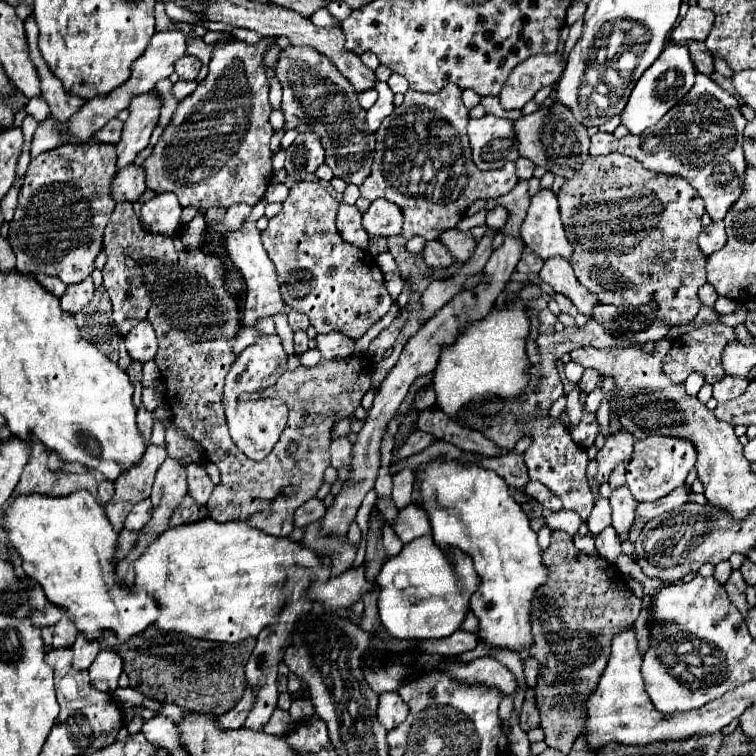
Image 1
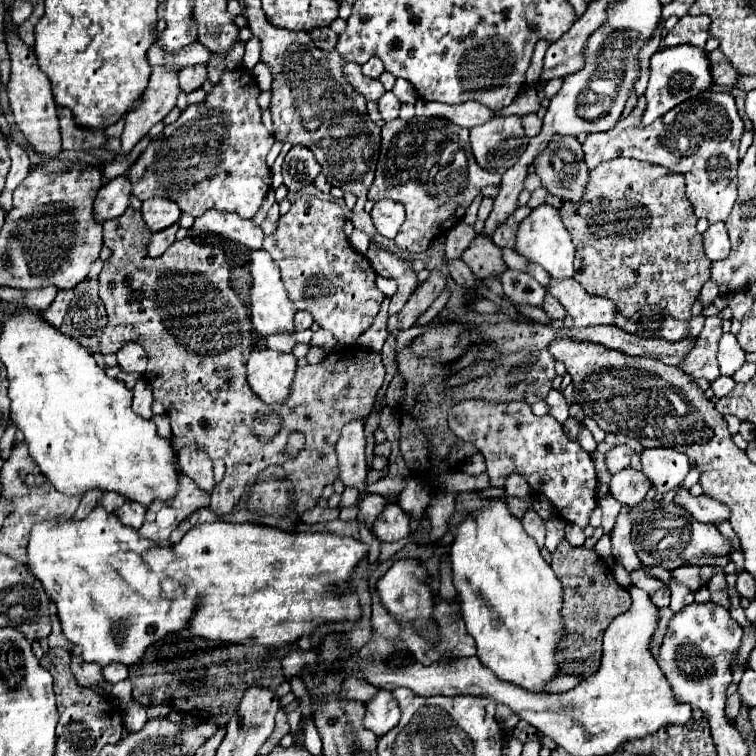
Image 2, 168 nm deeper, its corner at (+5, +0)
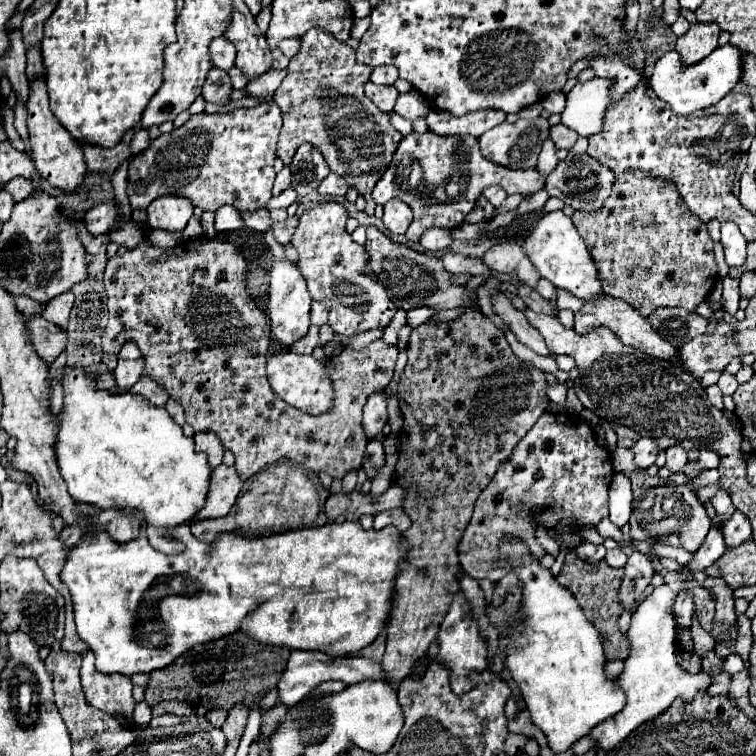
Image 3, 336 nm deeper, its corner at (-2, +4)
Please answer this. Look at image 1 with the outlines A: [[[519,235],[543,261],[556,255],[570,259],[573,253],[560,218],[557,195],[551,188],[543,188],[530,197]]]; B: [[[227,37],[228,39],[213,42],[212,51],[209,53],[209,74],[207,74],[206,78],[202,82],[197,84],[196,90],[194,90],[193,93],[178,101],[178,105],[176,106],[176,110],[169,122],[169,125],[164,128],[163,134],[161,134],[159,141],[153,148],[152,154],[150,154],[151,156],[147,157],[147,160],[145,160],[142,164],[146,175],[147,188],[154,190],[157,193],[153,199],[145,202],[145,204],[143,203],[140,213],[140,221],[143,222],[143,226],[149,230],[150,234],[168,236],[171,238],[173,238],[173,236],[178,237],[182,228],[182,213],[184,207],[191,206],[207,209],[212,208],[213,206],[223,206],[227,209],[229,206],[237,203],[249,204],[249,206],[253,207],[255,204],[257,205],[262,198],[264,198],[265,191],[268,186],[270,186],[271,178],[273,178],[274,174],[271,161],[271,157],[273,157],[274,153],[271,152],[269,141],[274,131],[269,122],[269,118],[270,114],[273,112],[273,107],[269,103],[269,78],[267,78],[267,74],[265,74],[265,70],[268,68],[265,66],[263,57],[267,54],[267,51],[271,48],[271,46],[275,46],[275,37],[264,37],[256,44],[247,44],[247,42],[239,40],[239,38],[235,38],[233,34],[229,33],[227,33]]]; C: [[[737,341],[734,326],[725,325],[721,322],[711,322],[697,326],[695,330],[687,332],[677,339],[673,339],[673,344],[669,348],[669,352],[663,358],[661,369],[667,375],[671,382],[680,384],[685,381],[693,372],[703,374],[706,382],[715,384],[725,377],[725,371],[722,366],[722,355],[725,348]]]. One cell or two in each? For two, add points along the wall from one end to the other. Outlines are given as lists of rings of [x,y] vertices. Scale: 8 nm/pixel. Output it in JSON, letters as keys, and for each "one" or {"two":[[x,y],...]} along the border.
{"A":"one","B":{"two":[[157,193],[171,191],[184,206]]},"C":"one"}

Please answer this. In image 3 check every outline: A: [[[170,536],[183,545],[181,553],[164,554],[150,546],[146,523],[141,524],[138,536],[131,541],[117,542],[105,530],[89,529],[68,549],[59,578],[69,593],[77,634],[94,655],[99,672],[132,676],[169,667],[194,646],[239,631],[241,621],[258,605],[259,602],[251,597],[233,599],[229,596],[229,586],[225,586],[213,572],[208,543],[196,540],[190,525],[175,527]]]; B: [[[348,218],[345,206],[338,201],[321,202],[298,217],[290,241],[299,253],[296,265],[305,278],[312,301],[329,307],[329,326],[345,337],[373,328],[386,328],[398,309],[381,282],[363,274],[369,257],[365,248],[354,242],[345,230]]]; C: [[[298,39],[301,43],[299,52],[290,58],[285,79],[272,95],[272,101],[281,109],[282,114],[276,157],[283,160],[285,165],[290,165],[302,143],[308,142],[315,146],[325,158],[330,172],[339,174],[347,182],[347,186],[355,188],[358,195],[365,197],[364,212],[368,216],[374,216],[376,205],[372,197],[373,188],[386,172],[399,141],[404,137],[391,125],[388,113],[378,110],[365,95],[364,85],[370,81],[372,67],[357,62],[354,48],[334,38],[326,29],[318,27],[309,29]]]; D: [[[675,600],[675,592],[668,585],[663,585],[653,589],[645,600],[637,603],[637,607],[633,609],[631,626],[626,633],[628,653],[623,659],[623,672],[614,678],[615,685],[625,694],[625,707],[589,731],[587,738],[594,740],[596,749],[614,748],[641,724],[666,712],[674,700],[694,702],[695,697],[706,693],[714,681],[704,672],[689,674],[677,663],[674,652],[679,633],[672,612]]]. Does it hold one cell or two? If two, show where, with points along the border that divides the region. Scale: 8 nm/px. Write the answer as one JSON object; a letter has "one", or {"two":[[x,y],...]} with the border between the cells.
{"A":"one","B":"one","C":"one","D":"one"}

